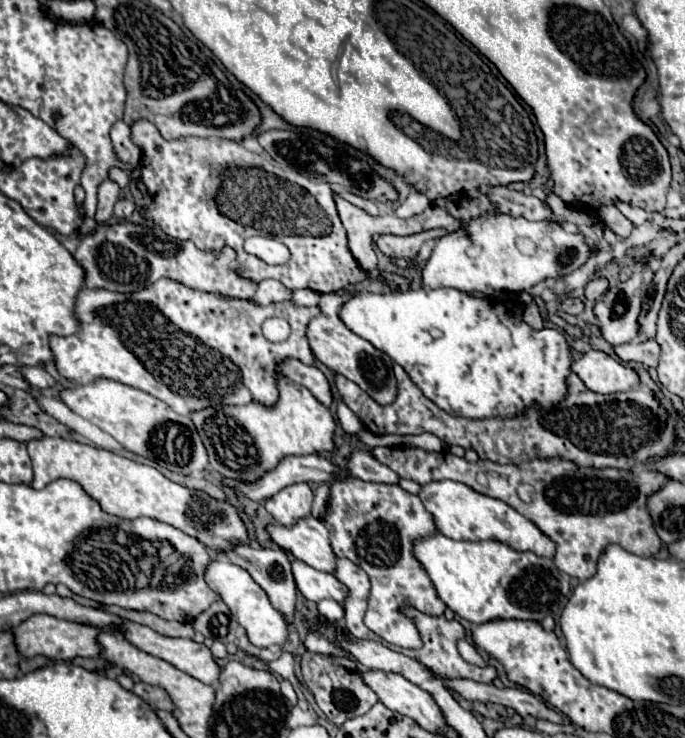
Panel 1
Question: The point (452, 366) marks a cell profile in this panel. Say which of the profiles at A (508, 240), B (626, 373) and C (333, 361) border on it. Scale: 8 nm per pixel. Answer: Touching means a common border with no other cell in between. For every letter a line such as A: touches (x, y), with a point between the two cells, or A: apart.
A: touches (441, 287)
B: touches (571, 363)
C: touches (359, 335)

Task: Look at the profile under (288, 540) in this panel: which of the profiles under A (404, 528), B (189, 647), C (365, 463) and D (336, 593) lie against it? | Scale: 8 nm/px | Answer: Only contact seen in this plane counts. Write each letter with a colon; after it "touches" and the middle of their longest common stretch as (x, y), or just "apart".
A: touches (329, 538)
B: apart
C: apart
D: touches (313, 566)

